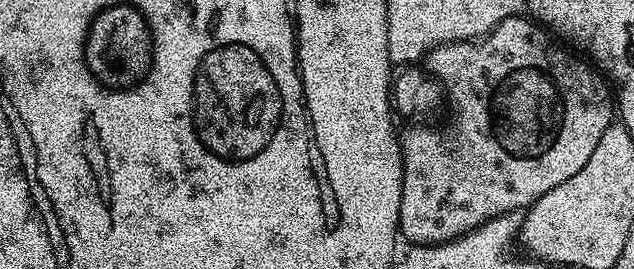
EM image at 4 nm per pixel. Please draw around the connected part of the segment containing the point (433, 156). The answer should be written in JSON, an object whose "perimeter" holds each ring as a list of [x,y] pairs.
{"perimeter":[[[515,16],[504,19],[485,38],[446,42],[442,46],[434,47],[425,55],[425,69],[438,79],[444,91],[445,101],[447,103],[450,101],[450,123],[443,130],[433,130],[430,126],[420,126],[424,124],[414,124],[411,125],[414,126],[411,130],[401,131],[402,195],[398,228],[403,239],[407,238],[414,246],[439,246],[441,242],[460,238],[463,234],[475,230],[477,226],[483,226],[485,222],[499,218],[501,214],[525,211],[540,196],[544,196],[544,192],[552,192],[556,184],[564,184],[564,180],[576,176],[576,172],[580,172],[580,168],[588,164],[596,144],[600,144],[600,136],[604,136],[604,128],[608,128],[611,122],[615,121],[616,102],[612,97],[611,87],[597,73],[594,75],[580,59],[573,58],[566,50],[561,50],[566,49],[561,45],[550,46],[550,41],[551,35],[541,25],[535,24],[529,17]]]}

